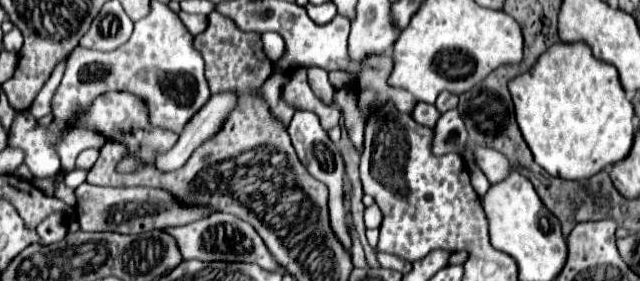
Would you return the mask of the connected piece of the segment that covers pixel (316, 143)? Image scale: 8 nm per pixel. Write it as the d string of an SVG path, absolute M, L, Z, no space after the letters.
M296 111L292 117L292 123L288 125L288 135L292 139L292 145L300 157L300 161L306 165L308 173L322 181L328 187L328 213L330 213L330 225L334 229L334 235L338 241L342 241L344 249L350 249L350 227L348 227L348 211L344 207L344 161L338 151L338 147L330 141L326 131L320 127L320 121L316 113L312 111Z

